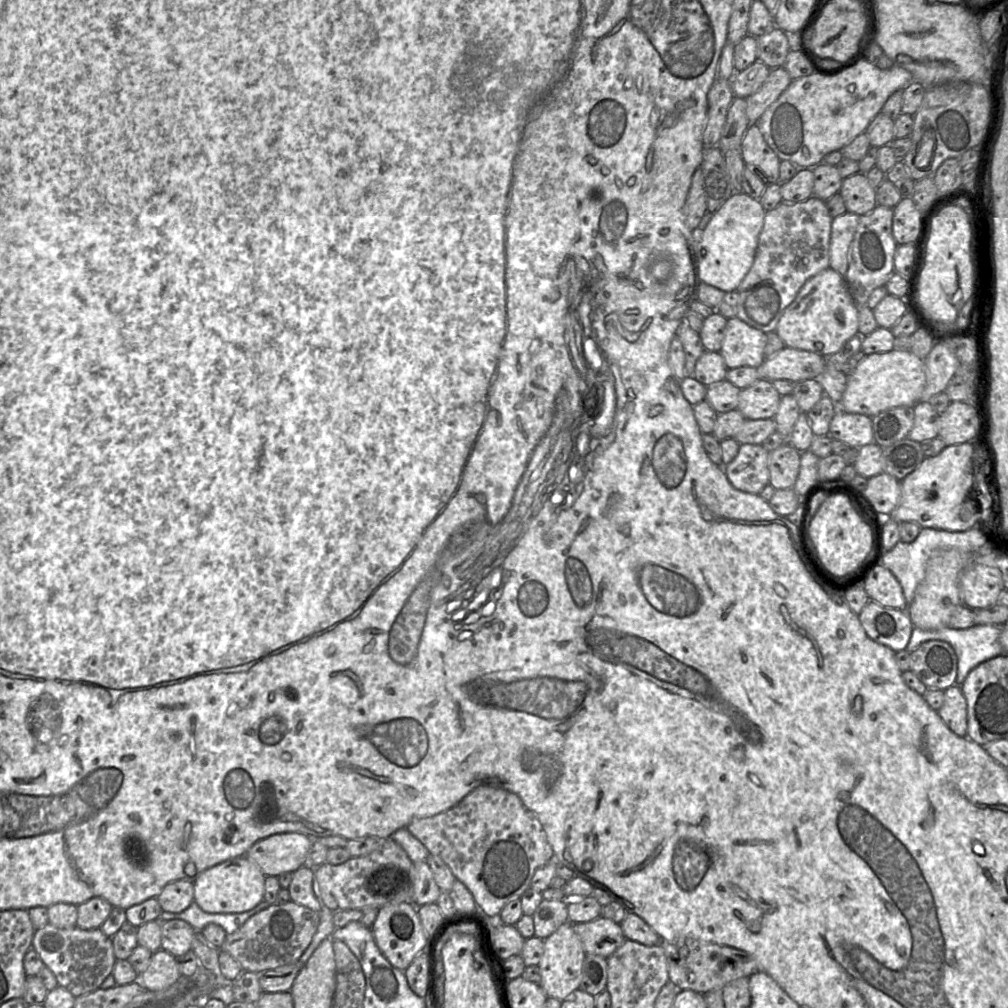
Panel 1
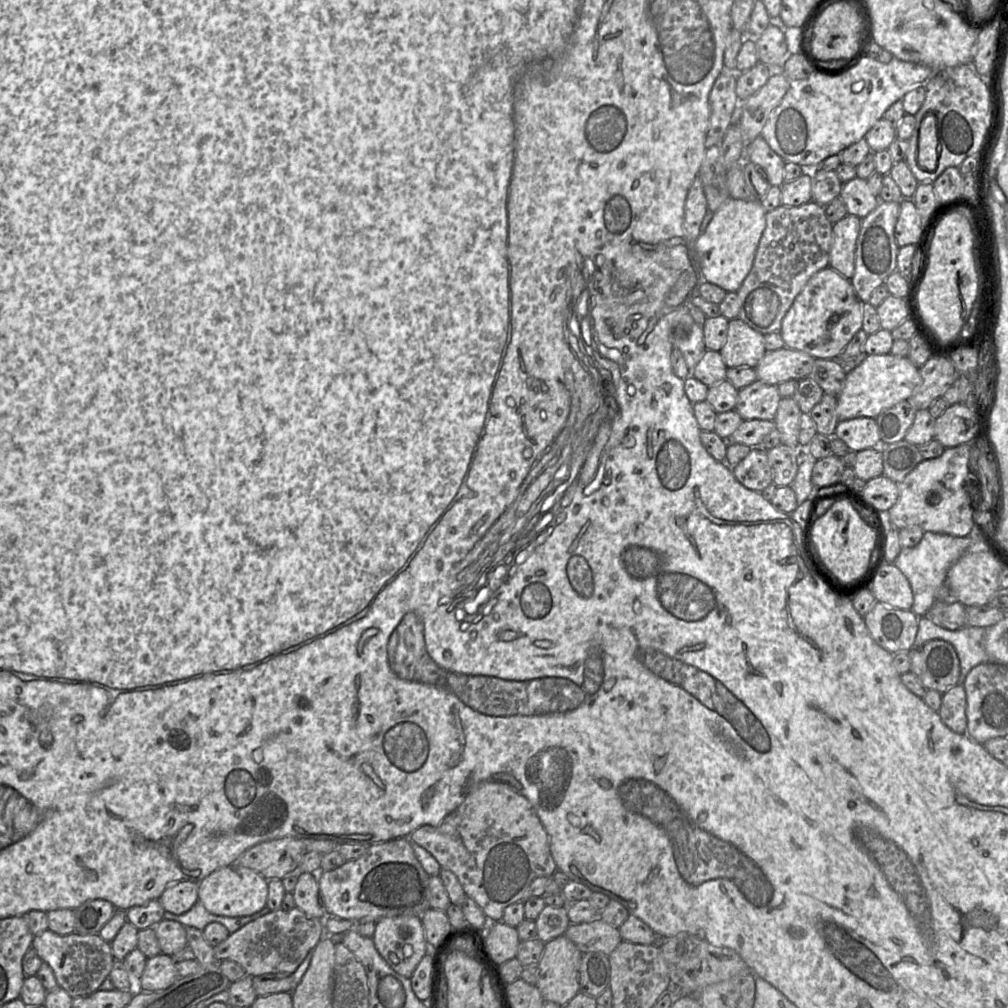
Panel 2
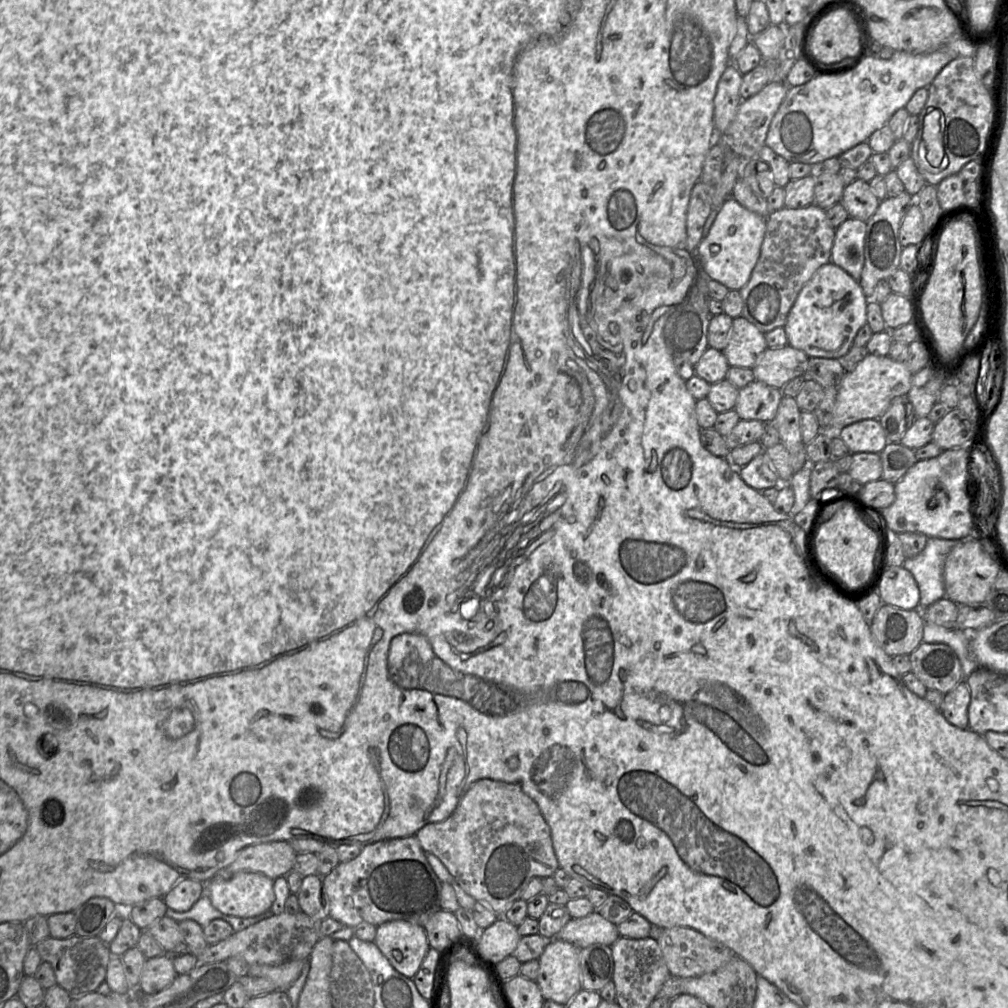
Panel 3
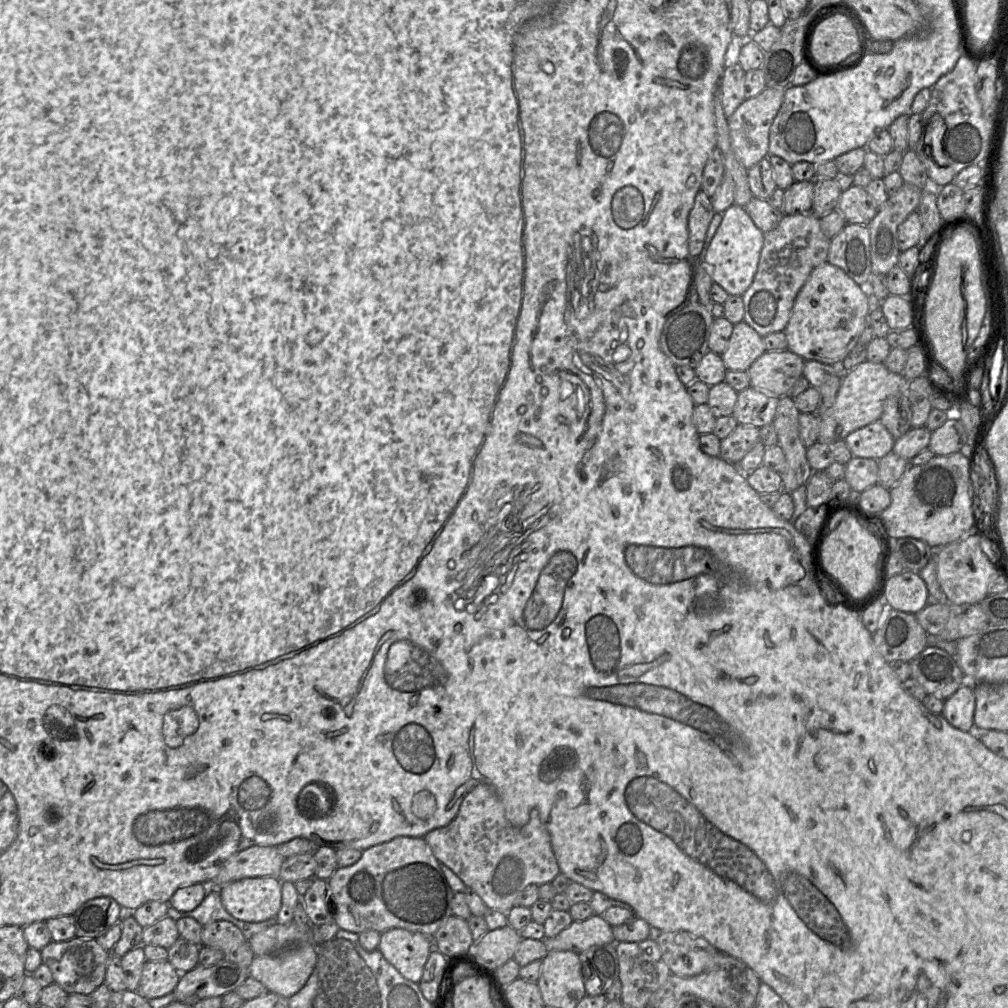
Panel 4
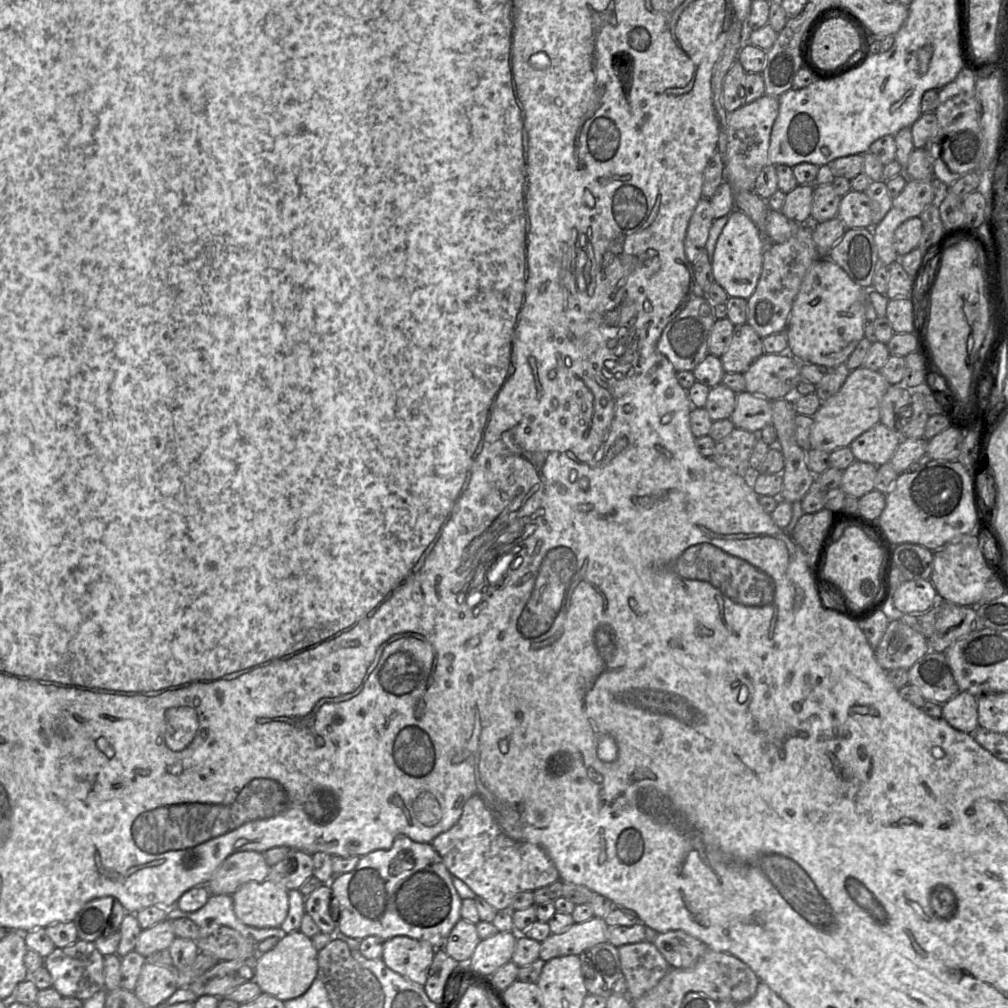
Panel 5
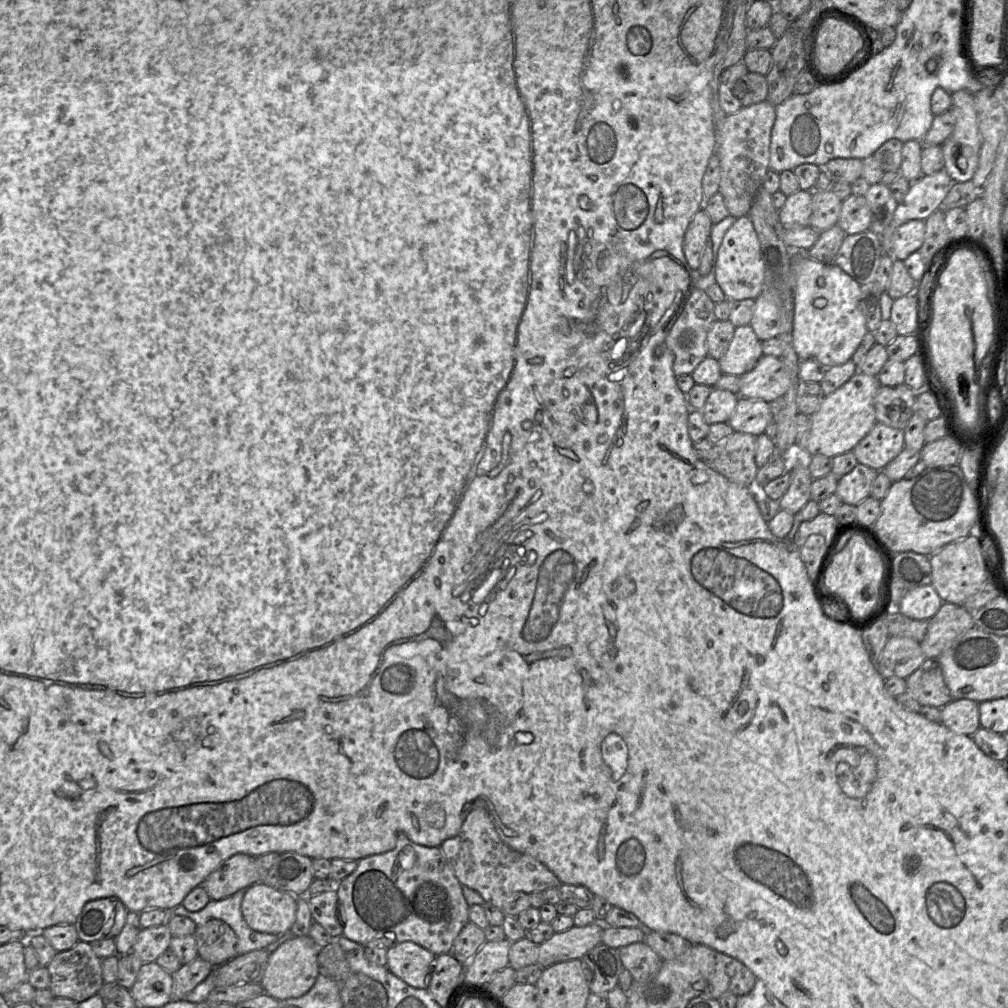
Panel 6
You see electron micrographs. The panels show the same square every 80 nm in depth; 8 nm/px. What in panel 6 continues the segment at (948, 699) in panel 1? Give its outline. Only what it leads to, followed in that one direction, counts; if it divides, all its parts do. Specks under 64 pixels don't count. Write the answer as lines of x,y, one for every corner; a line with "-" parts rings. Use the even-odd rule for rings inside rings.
971,699
952,700
941,708
941,723
951,731
972,736
979,728
979,703

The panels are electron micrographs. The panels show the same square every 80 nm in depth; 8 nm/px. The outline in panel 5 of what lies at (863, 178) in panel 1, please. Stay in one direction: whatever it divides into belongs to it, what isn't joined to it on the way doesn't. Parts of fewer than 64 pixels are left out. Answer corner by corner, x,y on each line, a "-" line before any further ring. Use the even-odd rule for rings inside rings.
850,190
846,195
842,196
838,217
847,229
872,229
875,226
871,214
871,200
863,191

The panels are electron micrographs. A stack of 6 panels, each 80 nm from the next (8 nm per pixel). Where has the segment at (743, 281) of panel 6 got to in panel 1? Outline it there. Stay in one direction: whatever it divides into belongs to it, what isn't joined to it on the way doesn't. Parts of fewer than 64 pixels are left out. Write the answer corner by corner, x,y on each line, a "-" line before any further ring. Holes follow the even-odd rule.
744,192
734,193
713,213
705,230
695,238
697,273
701,283
709,284
724,292
737,291
753,265
765,213
759,199
753,199

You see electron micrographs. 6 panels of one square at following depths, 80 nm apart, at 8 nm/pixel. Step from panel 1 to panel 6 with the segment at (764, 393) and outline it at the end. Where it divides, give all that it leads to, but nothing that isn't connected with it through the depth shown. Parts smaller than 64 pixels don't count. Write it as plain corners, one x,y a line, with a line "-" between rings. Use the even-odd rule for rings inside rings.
738,398
737,406
728,423
734,431
755,436
765,432
772,419
770,403
758,398

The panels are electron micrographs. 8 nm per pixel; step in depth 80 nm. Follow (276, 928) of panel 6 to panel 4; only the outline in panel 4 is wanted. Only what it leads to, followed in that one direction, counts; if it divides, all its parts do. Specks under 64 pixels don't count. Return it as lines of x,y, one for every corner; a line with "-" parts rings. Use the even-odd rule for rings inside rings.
278,877
244,878
218,888
226,911
244,922
275,918
282,904
282,881

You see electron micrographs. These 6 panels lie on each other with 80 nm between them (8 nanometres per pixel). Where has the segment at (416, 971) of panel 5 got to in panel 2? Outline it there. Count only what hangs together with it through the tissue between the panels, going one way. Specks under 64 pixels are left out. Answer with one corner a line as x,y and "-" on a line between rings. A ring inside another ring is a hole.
400,915
376,921
373,941
385,961
400,975
410,978
429,952
420,916

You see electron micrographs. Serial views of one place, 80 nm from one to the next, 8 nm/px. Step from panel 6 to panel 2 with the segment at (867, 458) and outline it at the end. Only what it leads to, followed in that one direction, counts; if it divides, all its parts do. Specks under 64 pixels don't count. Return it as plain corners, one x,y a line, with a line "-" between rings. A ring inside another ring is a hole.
857,417
837,423
834,437
844,441
853,451
879,447
881,438
875,418

